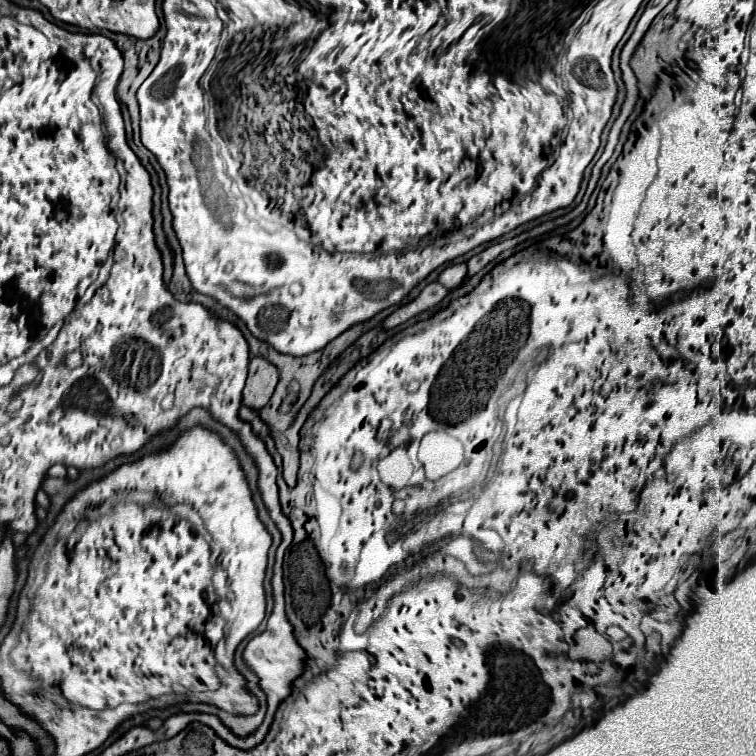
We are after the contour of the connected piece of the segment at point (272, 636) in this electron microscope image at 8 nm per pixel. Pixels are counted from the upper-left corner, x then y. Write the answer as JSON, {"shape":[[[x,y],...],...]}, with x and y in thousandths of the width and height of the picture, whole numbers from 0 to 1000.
{"shape":[[[372,741],[364,749],[364,762],[361,762],[358,772],[361,772],[364,804],[361,804],[361,812],[356,815],[353,833],[348,839],[340,839],[337,844],[332,844],[324,857],[324,876],[343,896],[343,909],[353,921],[353,947],[351,947],[348,958],[343,960],[343,966],[327,976],[329,981],[319,984],[319,992],[335,992],[337,987],[343,987],[348,981],[348,976],[356,968],[356,960],[361,955],[358,942],[364,942],[366,934],[372,931],[372,926],[377,926],[382,921],[385,902],[401,892],[401,881],[403,881],[403,862],[398,862],[398,854],[393,852],[393,847],[388,841],[388,828],[382,825],[382,820],[377,820],[377,775],[374,775],[374,765],[372,765]]]}

